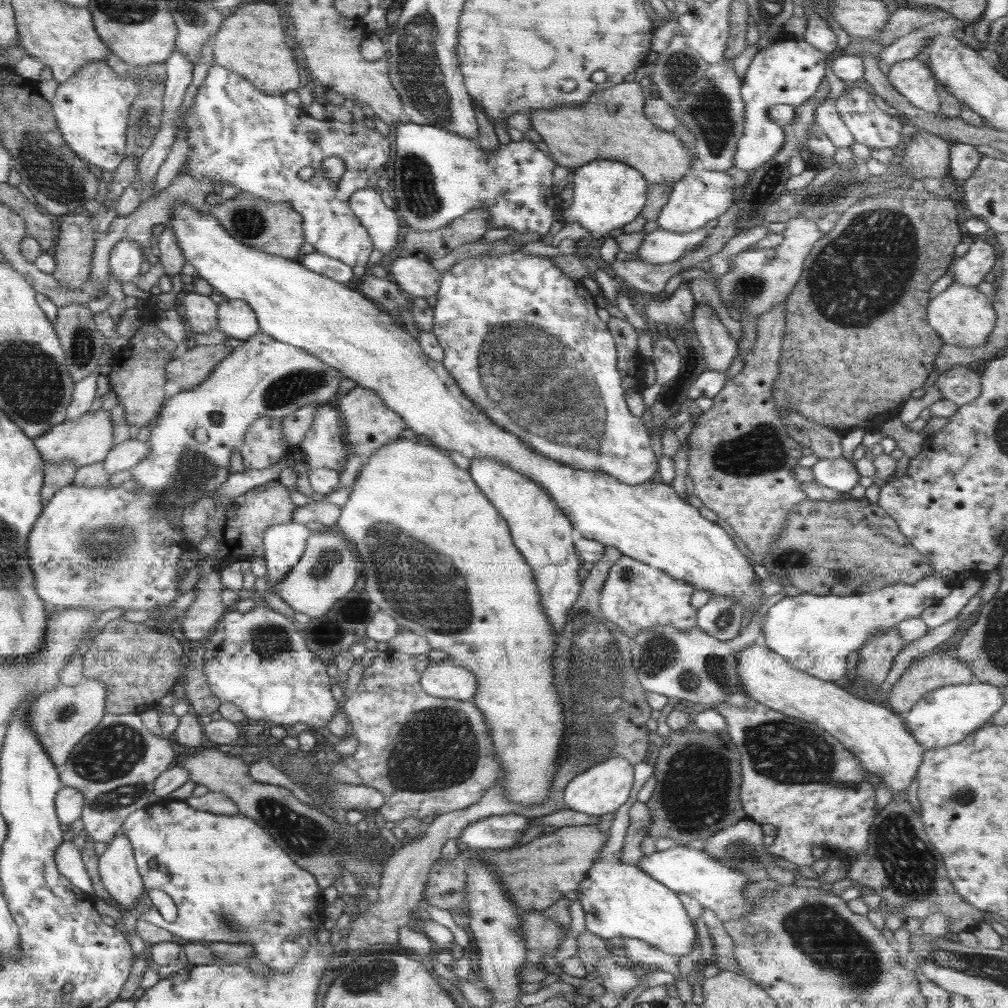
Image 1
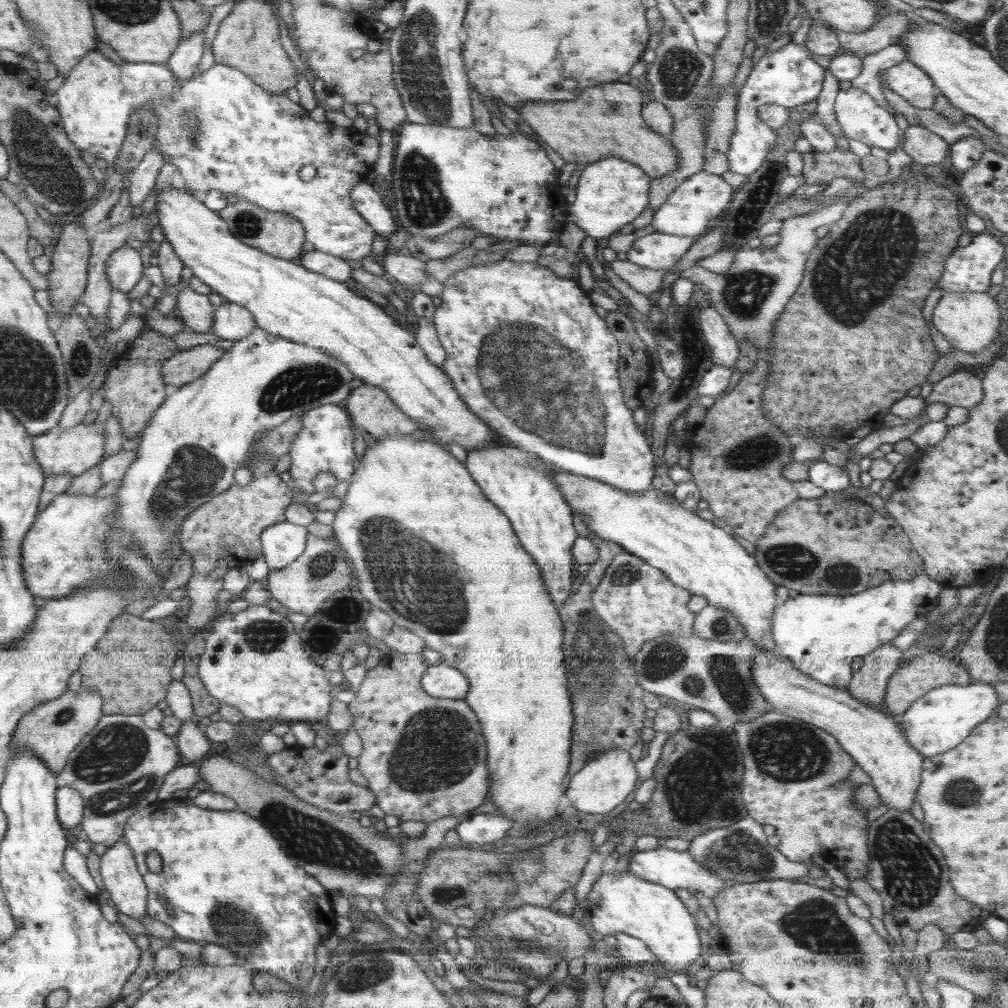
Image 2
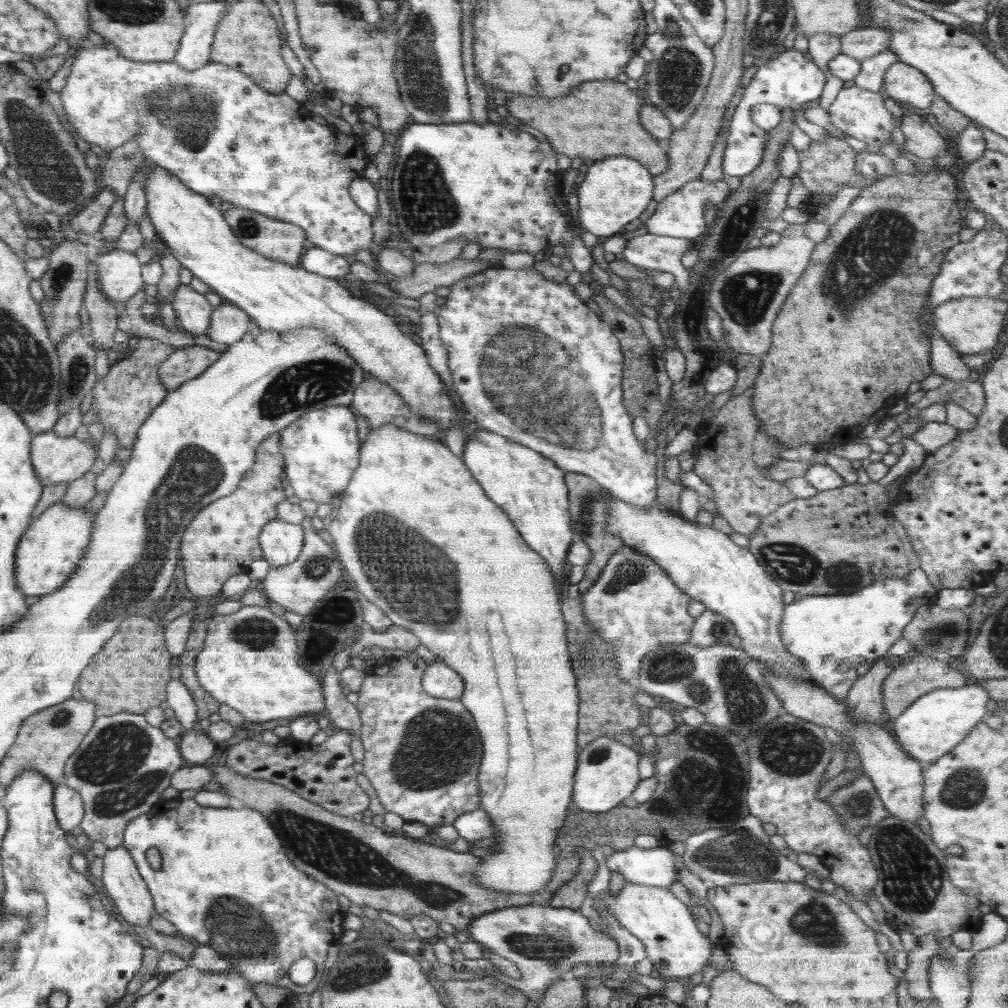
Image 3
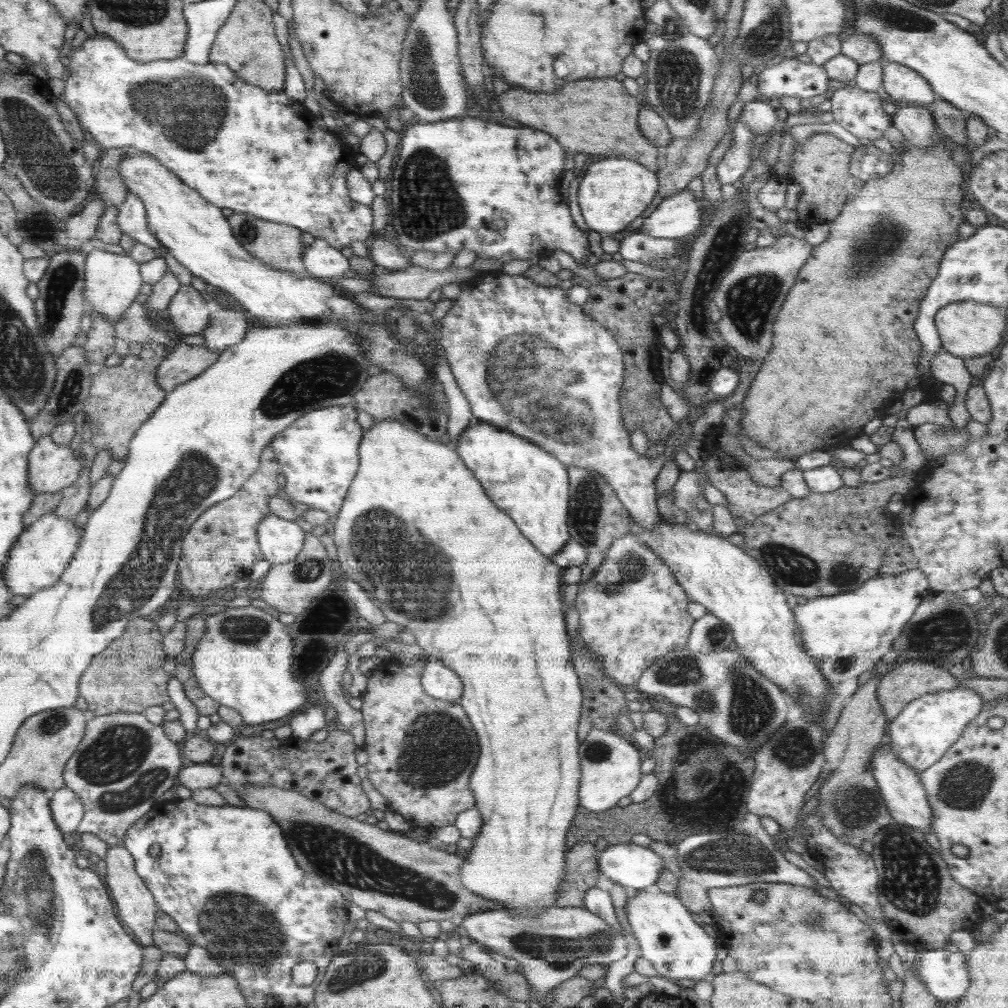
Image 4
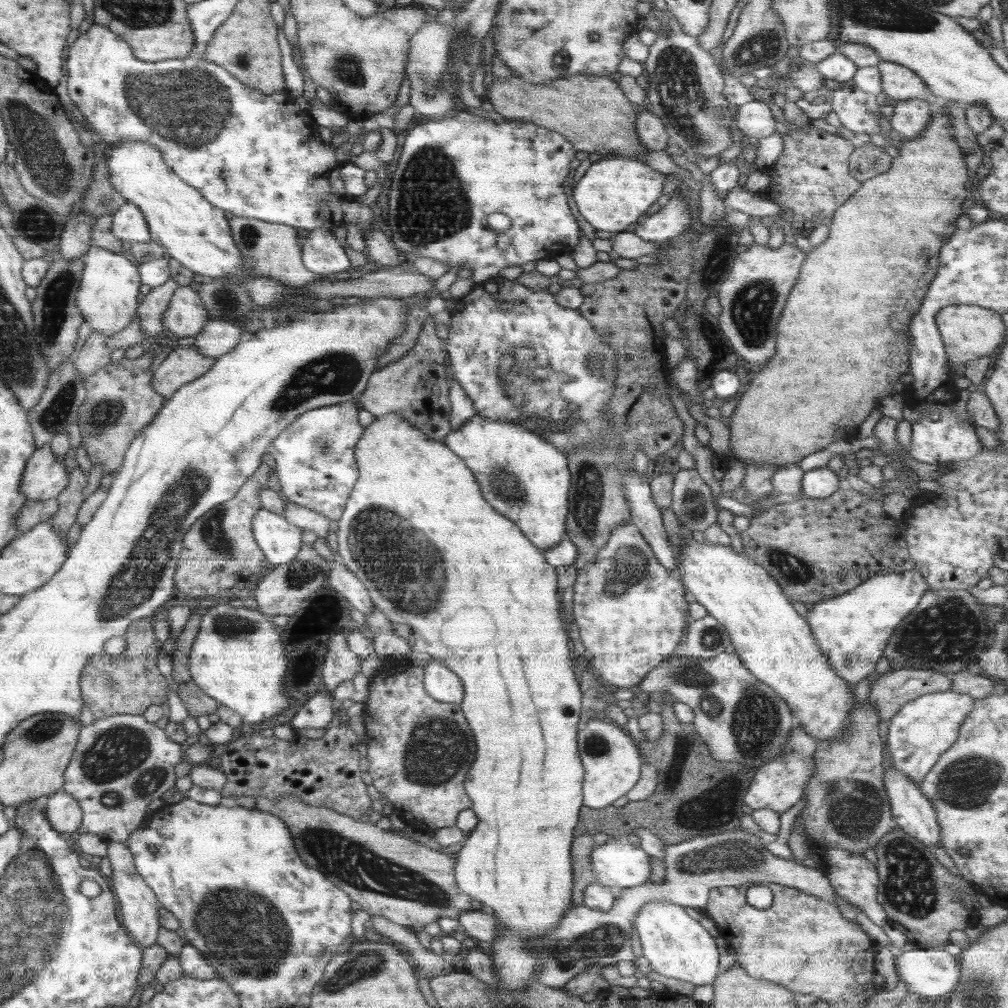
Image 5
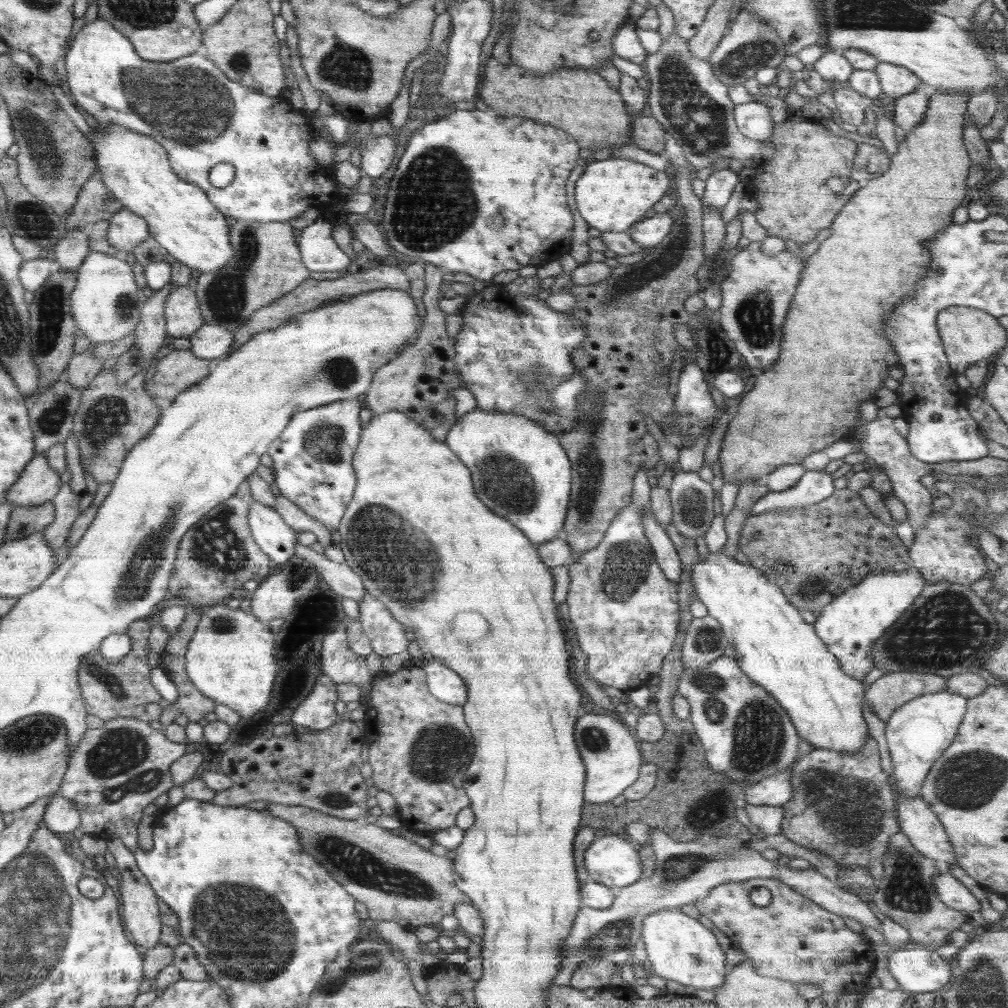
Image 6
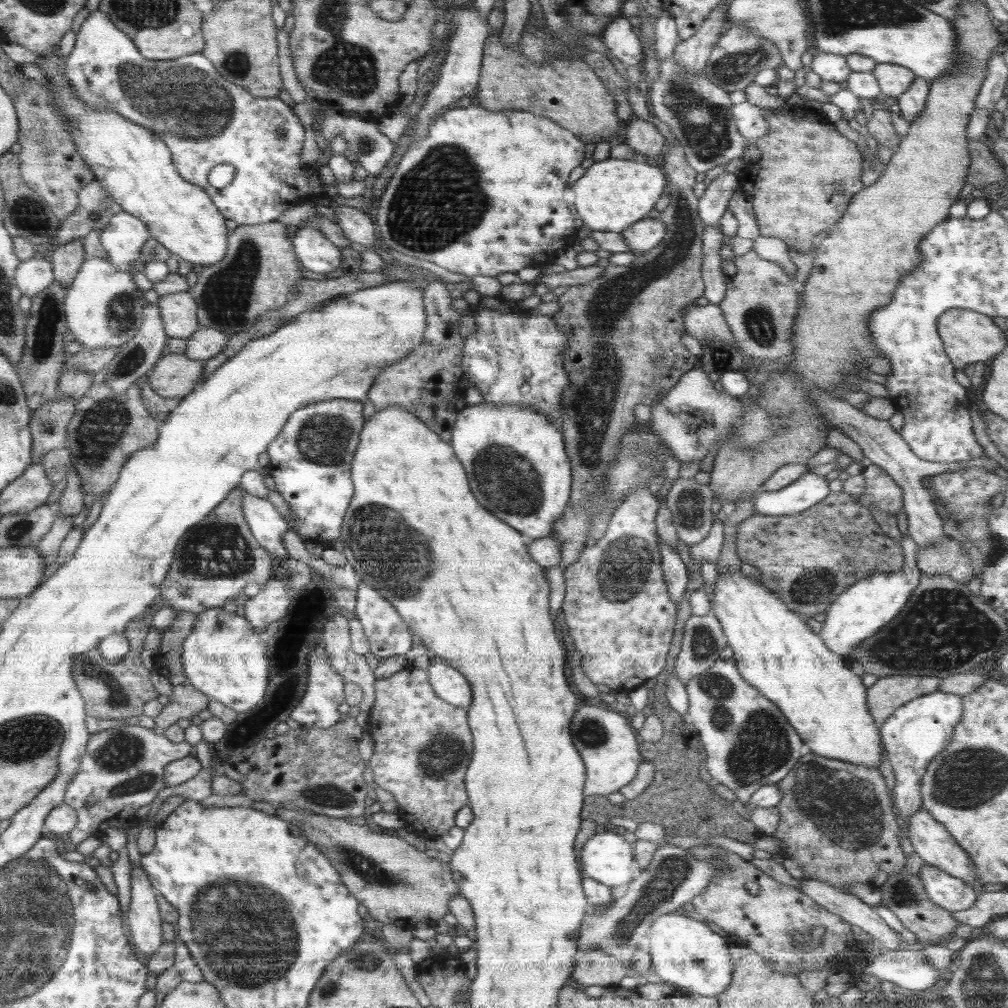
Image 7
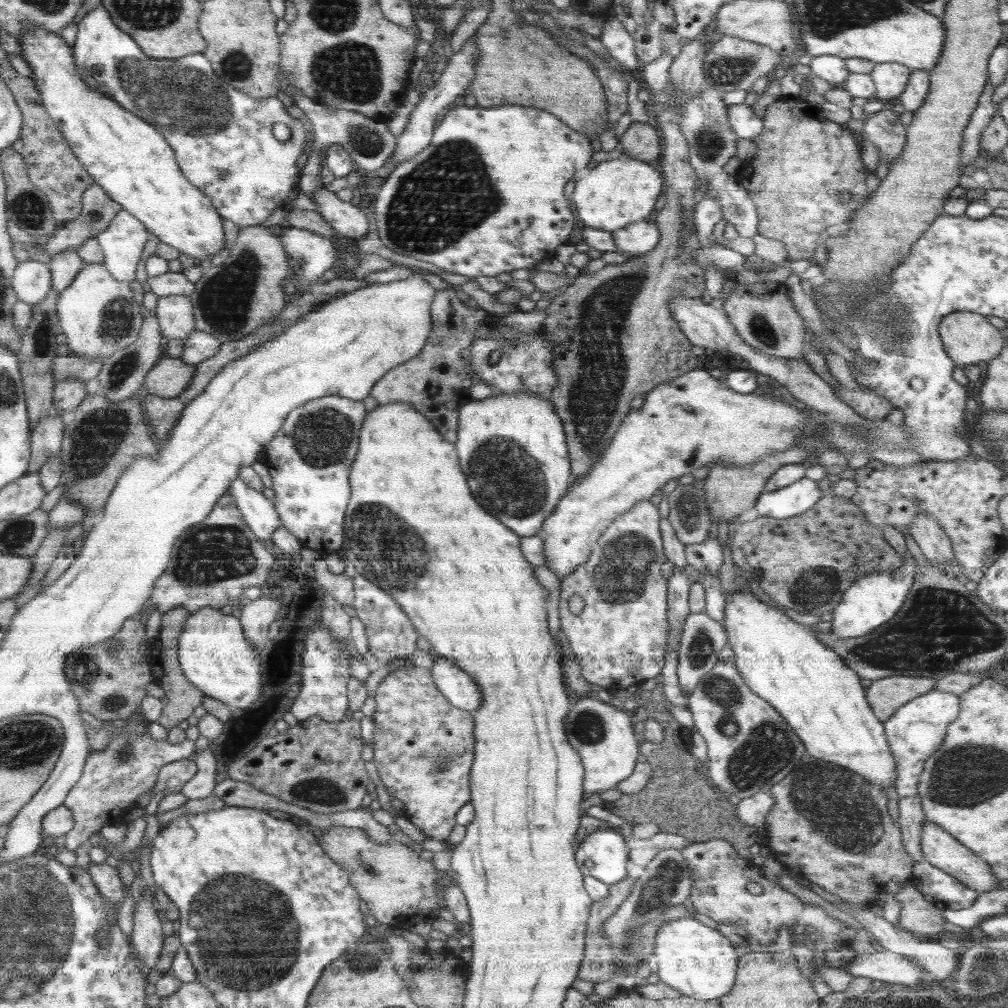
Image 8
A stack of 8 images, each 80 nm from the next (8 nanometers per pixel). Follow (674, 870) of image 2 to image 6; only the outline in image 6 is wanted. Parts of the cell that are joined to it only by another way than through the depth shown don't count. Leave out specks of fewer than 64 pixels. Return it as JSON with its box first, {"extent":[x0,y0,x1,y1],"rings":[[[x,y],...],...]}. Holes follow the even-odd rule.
{"extent":[585,831,644,889],"rings":[[[621,831],[605,834],[585,850],[585,869],[592,881],[609,889],[630,886],[644,877],[637,849],[633,841],[623,839]]]}

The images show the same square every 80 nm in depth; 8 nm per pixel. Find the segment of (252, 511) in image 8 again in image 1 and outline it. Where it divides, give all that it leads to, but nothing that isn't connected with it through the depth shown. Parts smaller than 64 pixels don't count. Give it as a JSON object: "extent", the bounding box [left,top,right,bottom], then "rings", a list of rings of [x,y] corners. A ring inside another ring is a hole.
{"extent":[262,522,312,588],"rings":[[[288,522],[285,524],[278,524],[267,529],[263,538],[265,551],[262,558],[264,558],[264,561],[266,562],[266,578],[270,588],[275,586],[276,583],[282,582],[282,580],[290,574],[292,566],[296,566],[300,561],[303,552],[306,550],[307,540],[310,538],[311,534],[312,532],[309,531],[302,522]]]}

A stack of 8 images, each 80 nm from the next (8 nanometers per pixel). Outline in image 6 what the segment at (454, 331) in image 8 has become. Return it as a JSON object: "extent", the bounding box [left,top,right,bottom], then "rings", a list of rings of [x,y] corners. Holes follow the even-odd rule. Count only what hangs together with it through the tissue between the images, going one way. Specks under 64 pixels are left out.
{"extent":[363,263,465,441],"rings":[[[426,263],[425,266],[425,293],[424,306],[426,307],[426,315],[423,316],[421,331],[418,332],[417,339],[406,347],[400,354],[385,364],[375,372],[374,381],[371,383],[370,390],[363,396],[365,406],[374,414],[379,415],[388,411],[400,411],[407,413],[412,420],[415,420],[419,425],[423,425],[436,440],[445,441],[447,435],[450,434],[451,428],[458,417],[455,413],[456,402],[454,401],[455,390],[465,386],[458,365],[455,363],[455,338],[448,336],[446,331],[446,313],[438,308],[440,300],[440,284],[447,280],[448,273],[440,266],[432,263]]]}

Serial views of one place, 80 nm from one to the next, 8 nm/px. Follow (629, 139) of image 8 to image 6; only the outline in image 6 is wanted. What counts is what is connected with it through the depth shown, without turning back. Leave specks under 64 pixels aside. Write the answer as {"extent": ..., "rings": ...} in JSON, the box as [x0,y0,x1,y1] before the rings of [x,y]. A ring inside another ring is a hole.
{"extent":[631,113,665,154],"rings":[[[649,113],[636,115],[631,126],[633,143],[643,150],[661,154],[664,153],[665,130],[662,125]]]}

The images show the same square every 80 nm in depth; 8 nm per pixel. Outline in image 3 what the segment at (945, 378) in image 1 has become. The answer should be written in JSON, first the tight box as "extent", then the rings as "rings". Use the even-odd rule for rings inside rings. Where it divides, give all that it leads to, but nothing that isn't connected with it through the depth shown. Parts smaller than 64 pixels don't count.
{"extent":[914,378,986,417],"rings":[[[948,378],[940,387],[926,391],[914,407],[919,410],[934,403],[945,404],[947,400],[953,400],[964,410],[978,417],[983,411],[986,400],[983,384],[979,381],[973,382],[969,378],[966,380]]]}

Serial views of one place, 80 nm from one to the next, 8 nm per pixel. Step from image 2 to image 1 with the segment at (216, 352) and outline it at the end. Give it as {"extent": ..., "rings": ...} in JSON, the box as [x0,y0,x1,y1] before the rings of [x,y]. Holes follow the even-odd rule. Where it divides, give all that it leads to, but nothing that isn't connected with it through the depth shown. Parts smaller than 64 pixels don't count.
{"extent":[167,344,234,390],"rings":[[[228,344],[196,345],[191,347],[168,364],[167,371],[169,379],[173,380],[175,388],[180,390],[188,390],[189,388],[198,387],[200,383],[208,380],[218,364],[226,359],[233,350],[234,348]]]}

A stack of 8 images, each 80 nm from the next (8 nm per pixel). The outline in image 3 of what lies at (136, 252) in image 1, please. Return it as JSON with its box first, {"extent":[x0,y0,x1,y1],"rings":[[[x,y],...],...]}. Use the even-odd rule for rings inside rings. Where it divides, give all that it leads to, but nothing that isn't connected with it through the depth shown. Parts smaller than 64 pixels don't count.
{"extent":[93,249,142,303],"rings":[[[115,249],[93,257],[99,290],[110,303],[126,303],[142,288],[142,264],[133,252]]]}

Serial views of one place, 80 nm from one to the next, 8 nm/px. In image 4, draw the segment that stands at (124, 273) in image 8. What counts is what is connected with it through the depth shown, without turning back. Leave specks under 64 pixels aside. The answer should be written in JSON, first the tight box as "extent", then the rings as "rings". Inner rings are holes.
{"extent":[117,192,160,250],"rings":[[[128,192],[125,201],[118,207],[117,224],[121,231],[134,238],[135,242],[158,250],[160,243],[148,230],[144,203],[135,194]]]}

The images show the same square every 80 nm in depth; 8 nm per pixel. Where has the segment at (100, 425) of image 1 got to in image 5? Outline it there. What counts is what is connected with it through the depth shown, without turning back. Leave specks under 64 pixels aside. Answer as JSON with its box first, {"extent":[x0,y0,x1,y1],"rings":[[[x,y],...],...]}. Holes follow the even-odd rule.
{"extent":[19,444,69,500],"rings":[[[45,444],[27,460],[19,493],[29,500],[57,499],[69,483],[66,465],[55,457],[51,446]]]}

